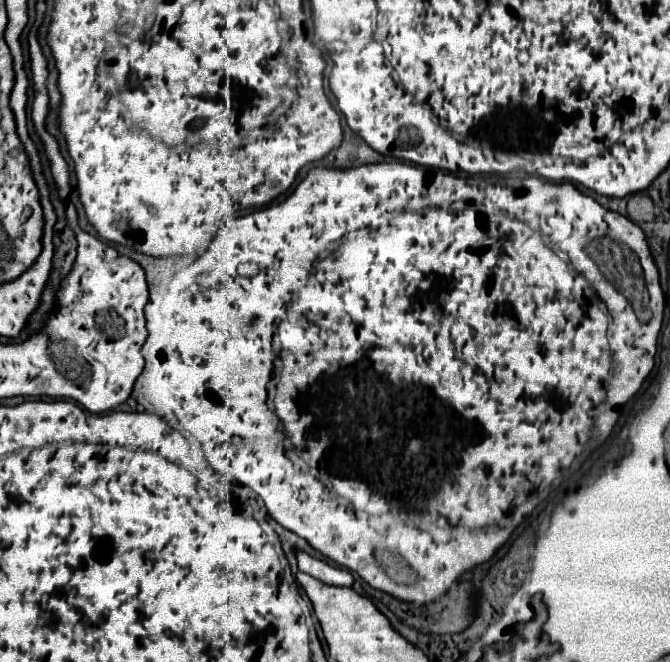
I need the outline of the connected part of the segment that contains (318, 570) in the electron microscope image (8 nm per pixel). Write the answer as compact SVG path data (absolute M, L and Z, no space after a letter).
M301 552L297 556L297 560L299 560L299 570L301 572L311 574L313 578L317 578L325 584L333 584L333 586L351 586L353 584L353 576L343 568L337 568L337 566L331 566L331 564L323 562L323 560L311 558L305 552Z

